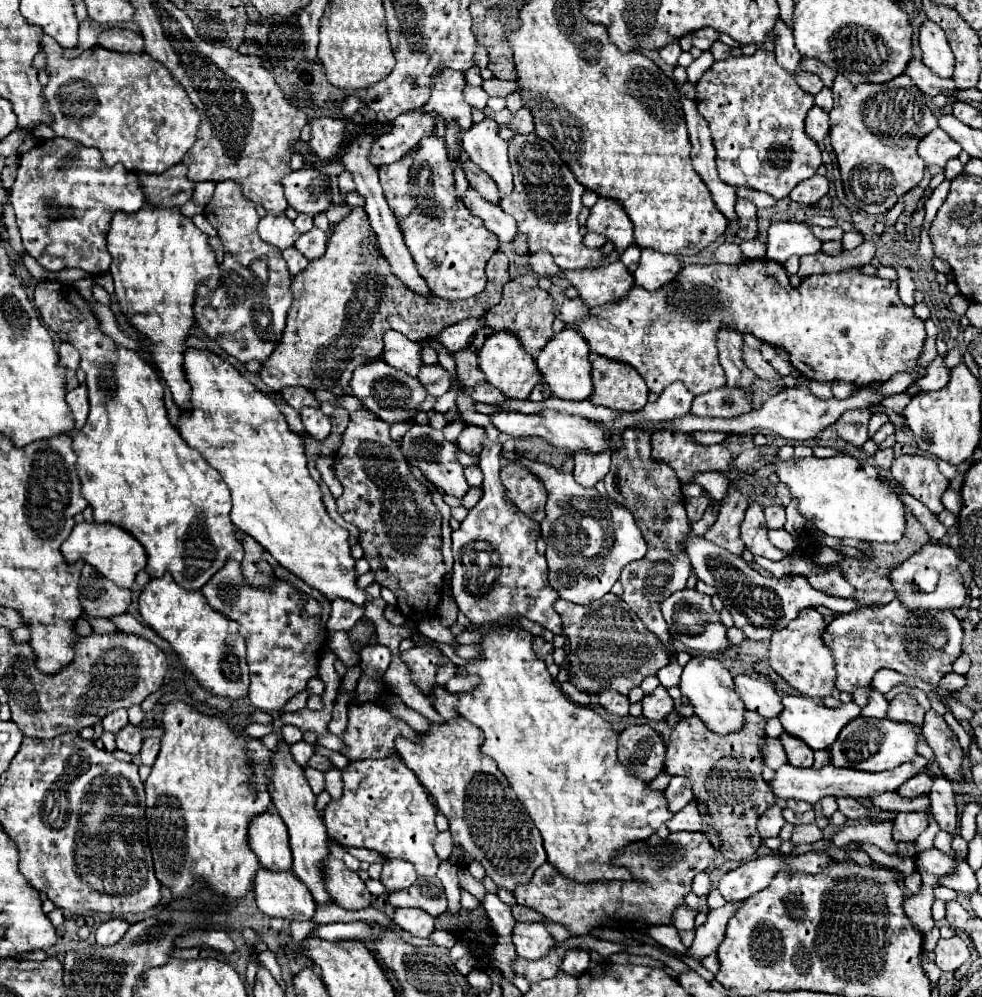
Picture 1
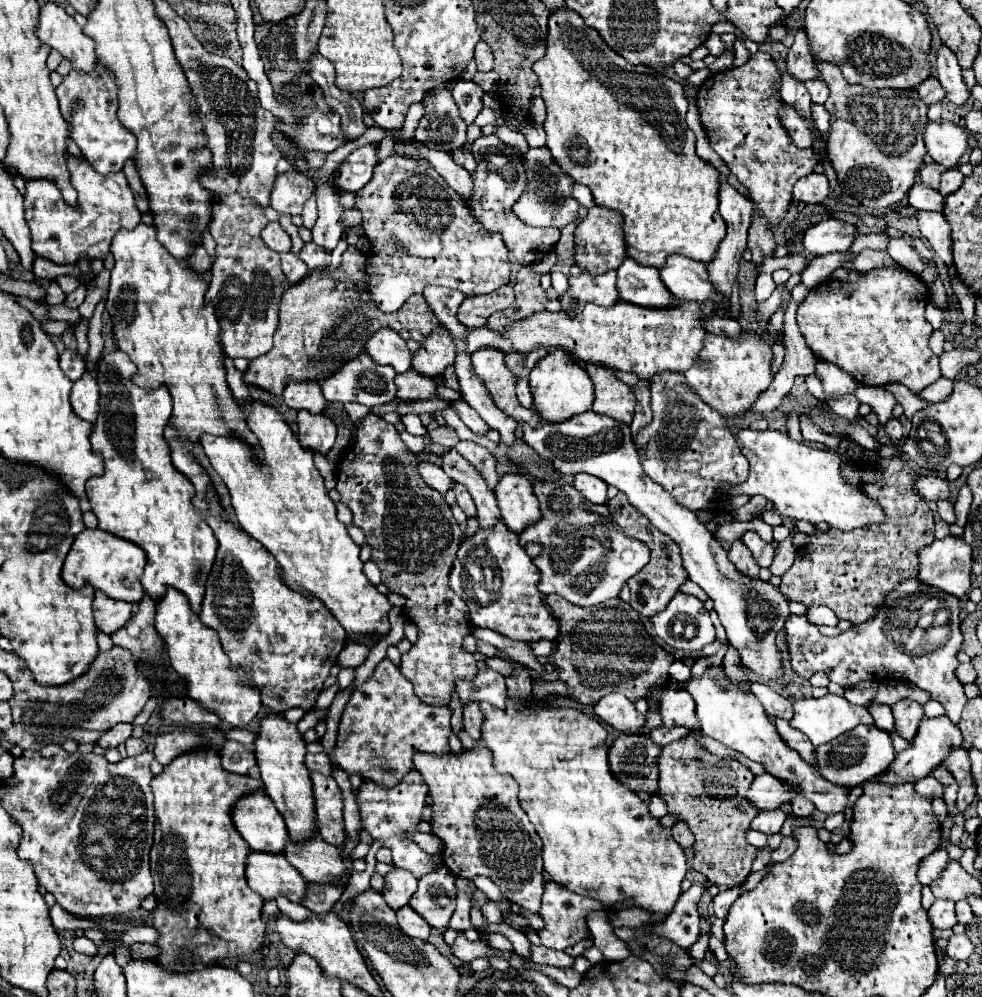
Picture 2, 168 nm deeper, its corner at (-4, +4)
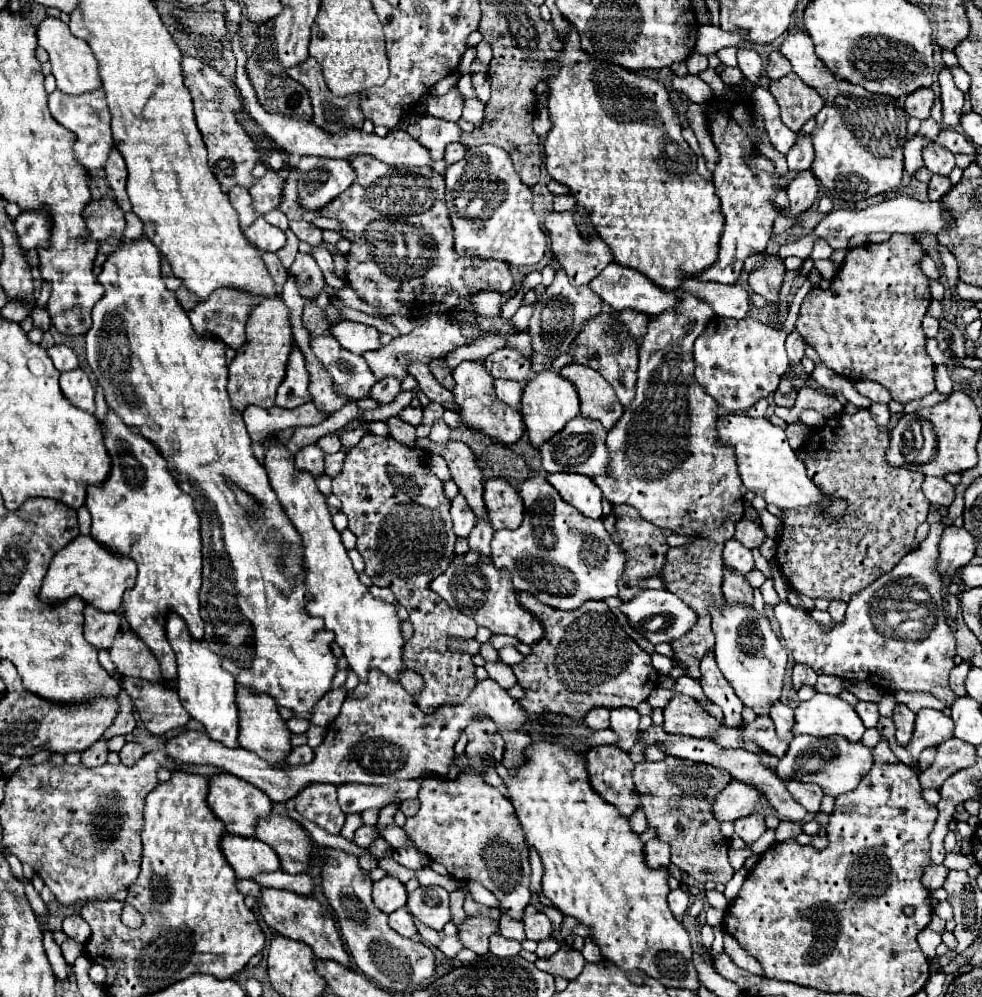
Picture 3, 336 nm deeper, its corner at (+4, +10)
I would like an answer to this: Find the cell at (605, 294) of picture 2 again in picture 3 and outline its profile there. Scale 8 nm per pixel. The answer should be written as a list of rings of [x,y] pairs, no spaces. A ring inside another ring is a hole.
[[[557,270],[555,280],[539,296],[539,300],[533,308],[531,320],[529,320],[533,352],[543,358],[549,358],[549,360],[555,360],[557,356],[569,352],[573,340],[577,338],[577,334],[583,328],[583,322],[587,318],[597,316],[601,312],[601,308],[603,308],[603,302],[599,302],[599,298],[595,298],[595,294],[591,294],[589,286],[571,286],[565,270]]]

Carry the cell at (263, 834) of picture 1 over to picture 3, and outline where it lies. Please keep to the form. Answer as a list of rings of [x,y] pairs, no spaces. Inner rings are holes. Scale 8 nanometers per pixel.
[[[227,772],[223,774],[215,774],[209,778],[209,796],[207,796],[207,804],[213,810],[213,814],[225,824],[225,830],[237,836],[253,836],[255,830],[255,822],[257,818],[265,816],[271,812],[273,802],[267,798],[267,794],[263,794],[259,788],[243,782],[241,778],[235,778]]]

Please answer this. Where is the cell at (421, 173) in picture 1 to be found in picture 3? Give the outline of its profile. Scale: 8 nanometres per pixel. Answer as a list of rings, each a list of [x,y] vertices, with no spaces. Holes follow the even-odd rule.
[[[367,154],[355,156],[351,160],[351,168],[357,174],[355,182],[339,194],[339,198],[323,206],[321,216],[339,220],[341,236],[351,242],[351,250],[345,256],[345,278],[363,302],[375,306],[383,314],[405,312],[421,318],[429,312],[449,314],[477,292],[507,294],[515,288],[515,280],[505,262],[479,262],[477,258],[459,258],[459,254],[455,254],[451,220],[447,218],[447,206],[443,206],[445,186],[439,172],[431,168],[395,168]]]

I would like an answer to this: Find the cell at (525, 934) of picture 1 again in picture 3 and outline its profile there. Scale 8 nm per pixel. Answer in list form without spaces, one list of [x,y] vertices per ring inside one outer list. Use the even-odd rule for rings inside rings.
[[[559,950],[557,954],[553,954],[549,960],[537,960],[535,966],[547,974],[553,974],[553,976],[561,976],[565,980],[575,980],[583,966],[585,966],[585,960],[581,956],[581,952],[575,952],[575,950]]]

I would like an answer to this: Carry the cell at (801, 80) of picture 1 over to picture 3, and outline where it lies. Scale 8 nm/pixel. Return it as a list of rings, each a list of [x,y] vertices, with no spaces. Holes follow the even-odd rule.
[[[793,72],[783,76],[781,80],[771,82],[769,92],[779,104],[783,124],[793,132],[799,132],[803,124],[815,118],[817,112],[825,106],[821,94],[815,88],[807,86],[803,80],[799,80]]]

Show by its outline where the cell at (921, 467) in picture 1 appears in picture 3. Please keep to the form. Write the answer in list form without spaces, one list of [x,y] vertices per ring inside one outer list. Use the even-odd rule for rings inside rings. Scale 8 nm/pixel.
[[[925,478],[923,494],[931,504],[951,506],[955,498],[955,488],[945,478]]]

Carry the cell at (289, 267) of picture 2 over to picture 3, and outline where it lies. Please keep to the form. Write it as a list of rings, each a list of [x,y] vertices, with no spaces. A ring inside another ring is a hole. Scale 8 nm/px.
[[[263,252],[263,254],[261,254],[261,258],[263,258],[263,262],[265,262],[265,266],[267,266],[267,270],[269,270],[269,274],[271,274],[273,282],[281,288],[281,286],[285,284],[285,280],[287,280],[287,270],[281,266],[281,262],[279,262],[277,254]]]

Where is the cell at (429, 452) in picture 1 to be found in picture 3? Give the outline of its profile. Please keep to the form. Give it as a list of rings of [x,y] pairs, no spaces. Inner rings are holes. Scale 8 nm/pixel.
[[[457,494],[451,504],[451,516],[453,516],[453,530],[457,538],[469,538],[473,526],[475,526],[475,514],[467,510],[467,502],[463,502],[463,496]]]

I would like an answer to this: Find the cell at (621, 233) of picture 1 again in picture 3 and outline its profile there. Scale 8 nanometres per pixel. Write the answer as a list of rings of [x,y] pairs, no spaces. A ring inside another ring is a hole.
[[[551,212],[545,222],[543,228],[551,240],[551,252],[557,258],[557,262],[561,264],[561,268],[567,272],[569,282],[573,286],[581,286],[581,284],[589,284],[591,278],[595,278],[607,264],[611,264],[611,250],[607,250],[607,244],[599,242],[599,238],[591,238],[591,242],[583,242],[583,238],[579,238],[579,230],[575,230],[575,212]]]

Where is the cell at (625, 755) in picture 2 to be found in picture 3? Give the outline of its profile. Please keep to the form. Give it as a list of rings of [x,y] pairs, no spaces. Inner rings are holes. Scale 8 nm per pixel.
[[[599,746],[589,748],[585,752],[585,768],[589,774],[591,788],[607,802],[613,804],[623,818],[629,818],[639,808],[639,794],[635,794],[635,784],[631,780],[633,762],[629,760],[629,754],[623,752],[619,746]]]

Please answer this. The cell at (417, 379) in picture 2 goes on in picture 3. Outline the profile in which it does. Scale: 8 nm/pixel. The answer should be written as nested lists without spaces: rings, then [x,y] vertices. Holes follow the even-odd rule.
[[[385,378],[383,382],[377,382],[371,390],[369,390],[369,398],[377,400],[379,404],[389,404],[395,400],[395,396],[401,392],[399,380],[395,378]]]

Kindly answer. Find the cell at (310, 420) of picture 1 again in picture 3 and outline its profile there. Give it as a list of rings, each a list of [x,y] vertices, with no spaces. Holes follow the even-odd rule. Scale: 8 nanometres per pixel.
[[[317,444],[301,448],[301,452],[295,454],[295,468],[313,474],[315,478],[323,474],[323,452]]]

